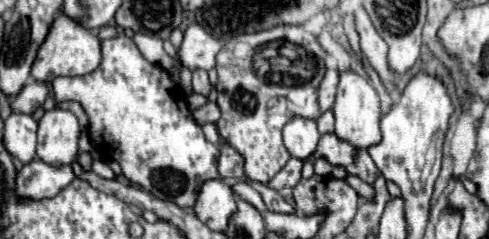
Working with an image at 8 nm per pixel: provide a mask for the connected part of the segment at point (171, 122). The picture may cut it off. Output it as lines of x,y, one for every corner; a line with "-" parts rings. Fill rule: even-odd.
120,31
120,37
102,41
102,63
96,71
84,77
56,77
52,91
58,101
78,101
90,119
90,139
98,155
104,159
116,159
122,165
122,173
132,183
154,193
158,199
168,199
180,207
194,207
200,185
208,179
218,177
218,155
220,149
206,141
200,125
190,117
188,103
170,79
170,75
148,63
138,51
136,43

